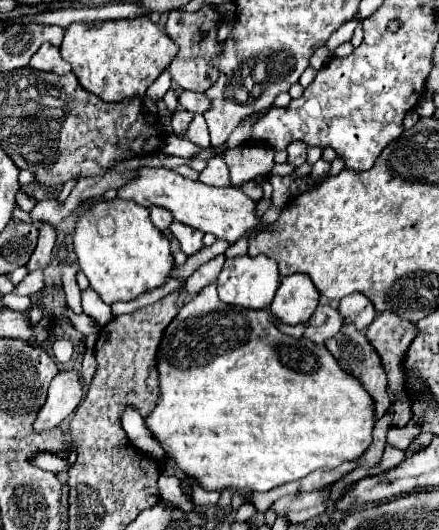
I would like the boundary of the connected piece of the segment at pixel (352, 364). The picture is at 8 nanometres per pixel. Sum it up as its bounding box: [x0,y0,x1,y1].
[326,323,392,419]

